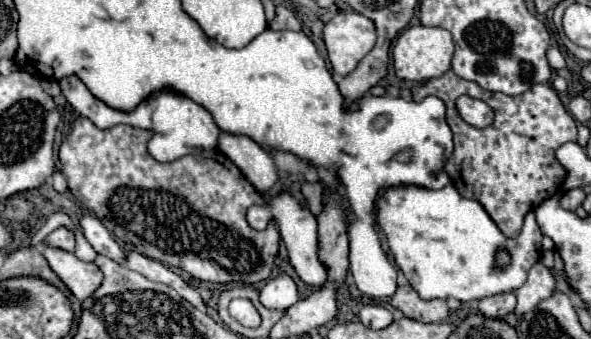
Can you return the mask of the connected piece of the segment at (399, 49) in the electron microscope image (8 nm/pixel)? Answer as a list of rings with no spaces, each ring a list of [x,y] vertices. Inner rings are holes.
[[[409,26],[405,28],[393,46],[393,66],[395,74],[403,80],[425,82],[443,76],[451,68],[453,58],[453,38],[449,30],[429,28],[429,26]]]

